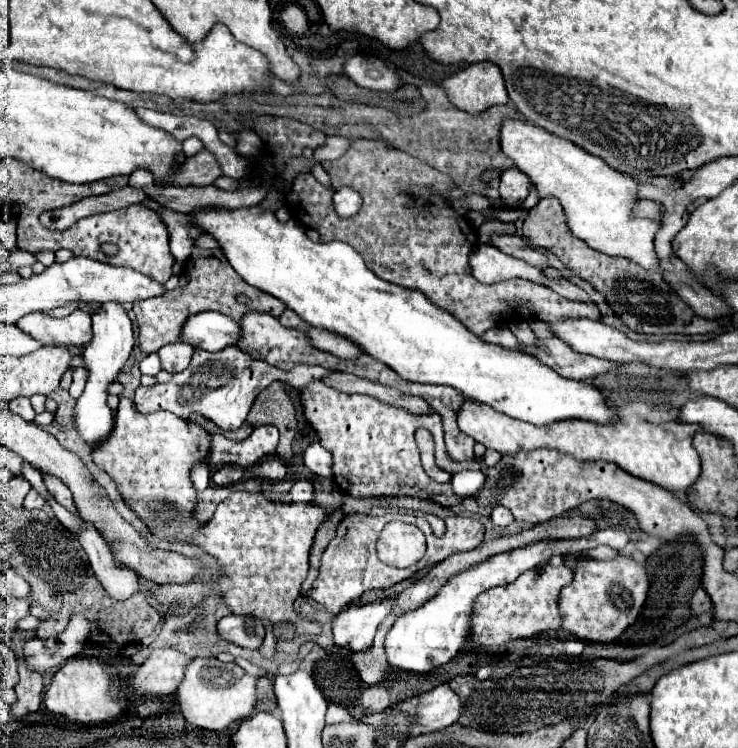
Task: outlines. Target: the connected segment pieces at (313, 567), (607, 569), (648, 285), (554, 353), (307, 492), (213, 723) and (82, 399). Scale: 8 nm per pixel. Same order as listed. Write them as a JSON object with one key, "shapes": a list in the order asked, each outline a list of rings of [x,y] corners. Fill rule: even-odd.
{"shapes":[[[[336,509],[336,511],[332,513],[332,517],[328,517],[328,519],[318,527],[318,531],[316,531],[316,537],[314,537],[314,543],[312,543],[312,549],[310,550],[308,577],[306,577],[306,581],[302,583],[302,589],[304,589],[304,591],[310,589],[310,585],[312,585],[312,583],[316,581],[316,577],[318,577],[322,553],[324,553],[324,549],[328,547],[328,543],[330,543],[332,537],[334,537],[334,531],[336,531],[336,527],[338,527],[338,523],[340,523],[340,515],[342,515],[340,509]]],[[[618,555],[612,561],[574,561],[574,581],[560,593],[562,629],[586,643],[616,641],[622,631],[632,625],[646,601],[648,577],[642,565],[630,557]]],[[[542,199],[534,209],[530,209],[528,217],[524,219],[524,237],[534,247],[544,247],[556,253],[566,267],[570,267],[576,275],[590,281],[598,291],[606,295],[606,301],[614,307],[614,313],[636,333],[646,335],[668,335],[668,333],[682,333],[682,335],[696,335],[696,333],[714,333],[720,329],[718,321],[708,321],[696,317],[692,309],[676,295],[676,291],[660,277],[642,271],[636,263],[624,257],[608,257],[590,249],[572,231],[562,223],[564,211],[556,199]]],[[[558,337],[538,341],[536,349],[530,349],[534,355],[542,359],[548,367],[554,367],[562,377],[572,377],[572,379],[592,379],[598,375],[606,373],[616,373],[616,363],[598,359],[594,355],[578,353],[574,351],[568,343],[564,343]]],[[[296,481],[290,489],[290,501],[294,503],[306,503],[314,499],[314,483],[312,481]]],[[[196,657],[186,669],[184,681],[180,683],[176,697],[184,719],[202,729],[220,731],[230,723],[248,719],[256,707],[256,677],[248,675],[236,663],[222,663],[216,657]]],[[[118,303],[102,305],[102,309],[96,315],[92,315],[92,341],[86,343],[82,349],[84,367],[88,371],[86,389],[76,399],[76,405],[72,409],[72,429],[78,435],[78,439],[90,447],[108,439],[114,429],[114,417],[106,403],[108,387],[110,383],[114,383],[116,375],[122,371],[126,359],[132,353],[132,347],[134,347],[134,331],[122,305]]]]}

